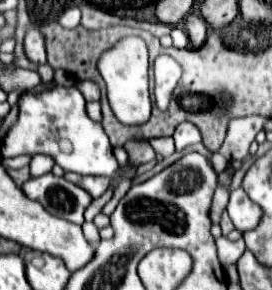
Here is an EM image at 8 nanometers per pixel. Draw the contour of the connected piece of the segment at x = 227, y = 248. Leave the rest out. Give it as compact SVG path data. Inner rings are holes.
M219 237L215 239L217 243L217 253L219 253L219 261L223 267L229 267L229 265L235 265L237 259L243 255L245 251L245 241L239 239L239 241L229 241L227 237Z

